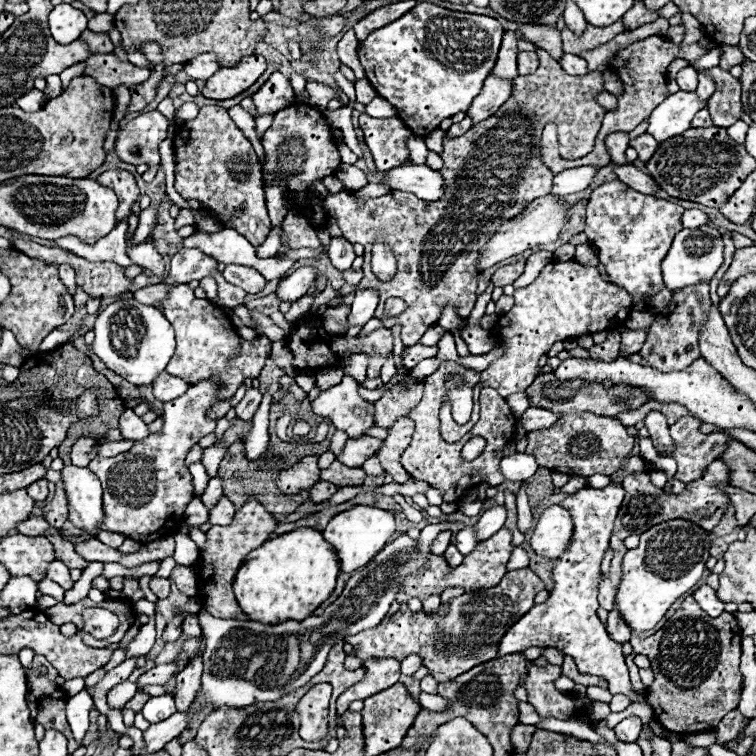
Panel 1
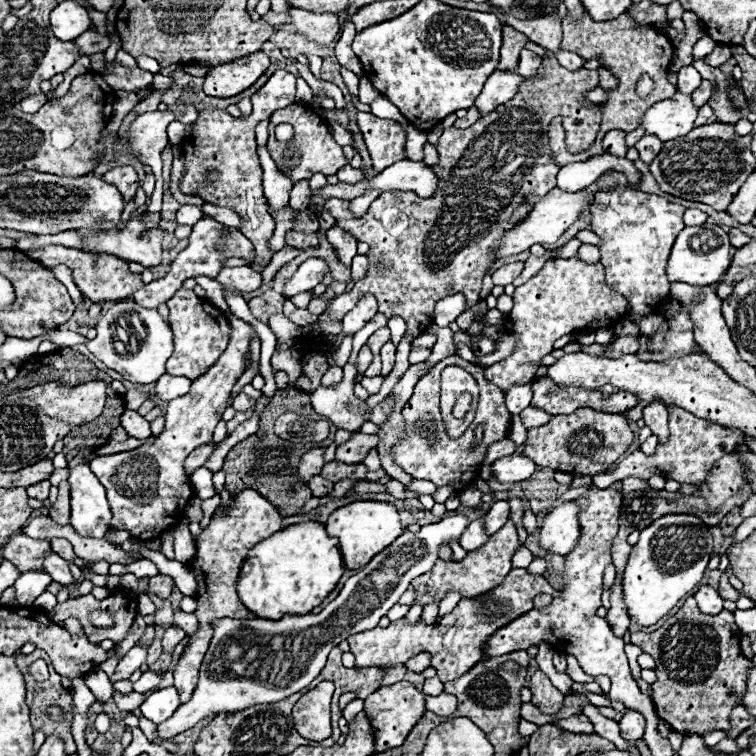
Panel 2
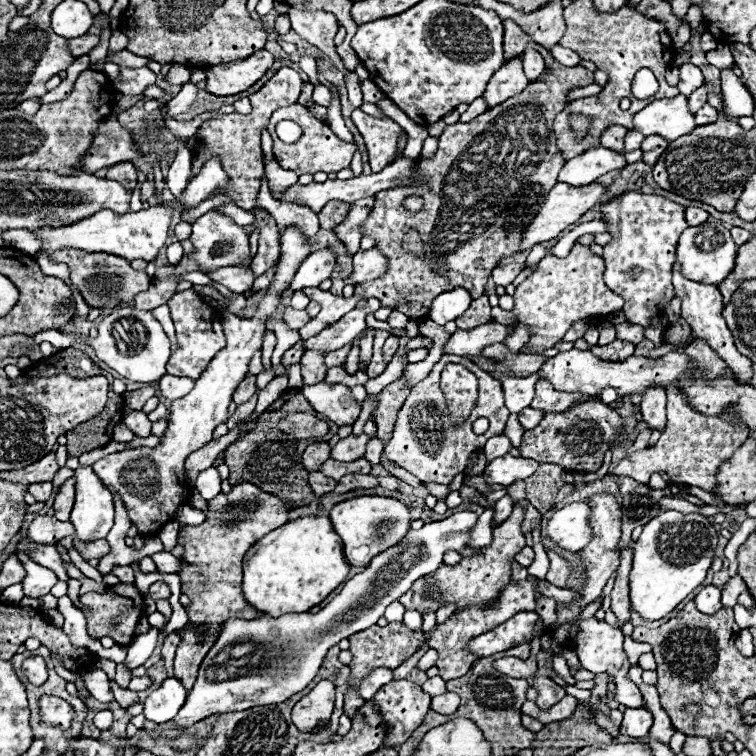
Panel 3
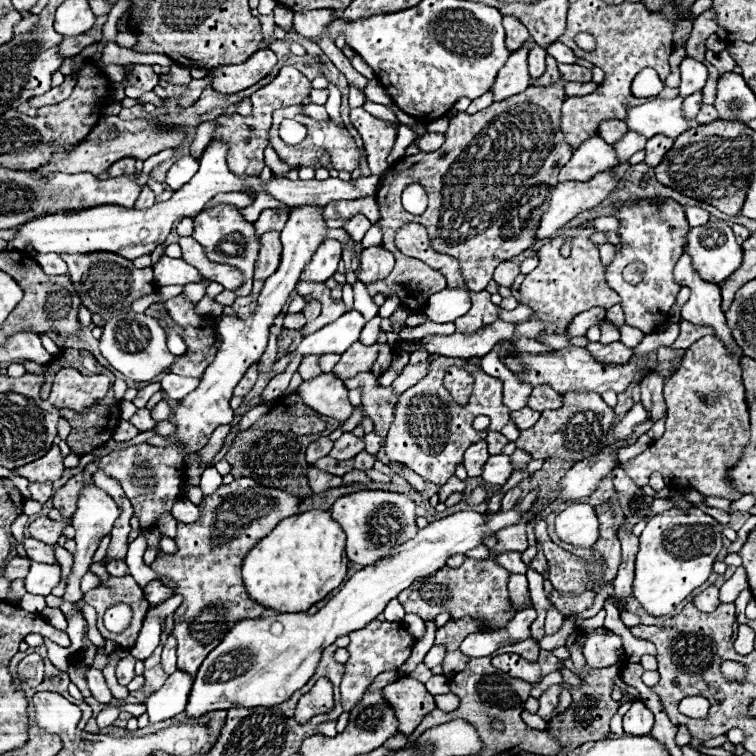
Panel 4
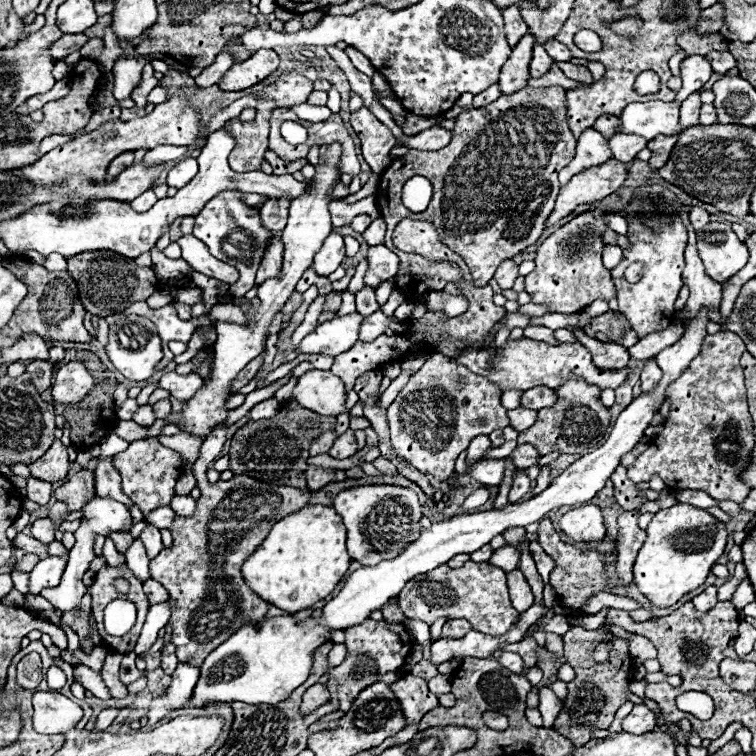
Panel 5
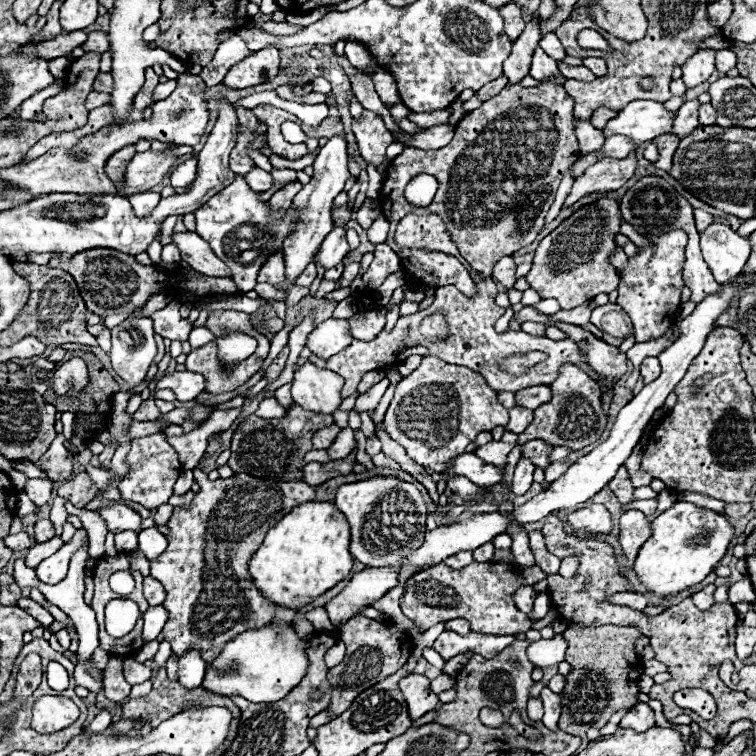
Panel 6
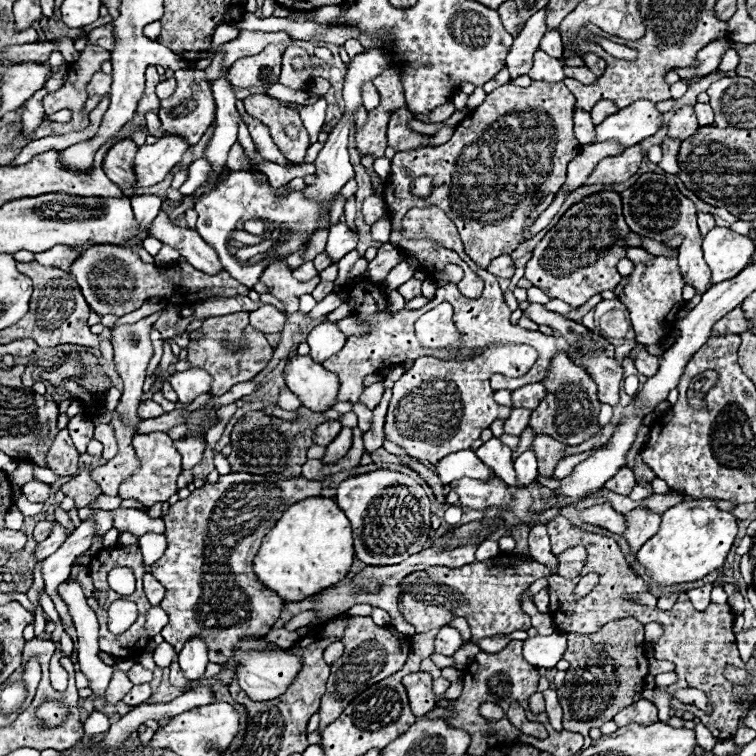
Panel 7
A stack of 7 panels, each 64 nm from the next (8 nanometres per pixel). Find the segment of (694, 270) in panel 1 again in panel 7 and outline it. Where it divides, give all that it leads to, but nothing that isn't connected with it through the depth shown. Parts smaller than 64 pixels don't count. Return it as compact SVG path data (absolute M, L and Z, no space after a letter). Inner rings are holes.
M714 226L702 242L704 260L712 270L712 282L724 282L740 274L754 254L754 242L730 228Z

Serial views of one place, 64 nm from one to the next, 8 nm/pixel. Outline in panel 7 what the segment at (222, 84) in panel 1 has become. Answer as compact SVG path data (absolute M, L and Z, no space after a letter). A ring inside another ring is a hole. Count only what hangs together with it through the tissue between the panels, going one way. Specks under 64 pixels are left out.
M268 46L256 56L236 60L228 70L228 82L236 88L276 84L280 76L280 60L282 50L276 46Z

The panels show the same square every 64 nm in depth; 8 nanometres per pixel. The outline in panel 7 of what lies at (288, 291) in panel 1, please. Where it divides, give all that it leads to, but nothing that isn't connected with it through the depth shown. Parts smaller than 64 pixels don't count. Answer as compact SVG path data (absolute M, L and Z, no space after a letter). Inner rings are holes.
M332 224L328 230L328 242L324 252L328 254L328 258L332 260L332 264L336 264L342 256L346 256L348 252L352 252L358 244L358 232L348 230L346 224Z

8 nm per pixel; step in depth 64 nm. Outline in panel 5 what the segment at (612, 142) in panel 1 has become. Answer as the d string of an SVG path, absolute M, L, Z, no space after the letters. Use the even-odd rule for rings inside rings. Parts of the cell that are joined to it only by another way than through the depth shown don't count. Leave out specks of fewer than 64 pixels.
M600 116L596 122L594 122L594 128L604 136L604 138L612 138L614 134L618 134L616 132L616 128L620 126L620 118L616 118L616 116Z

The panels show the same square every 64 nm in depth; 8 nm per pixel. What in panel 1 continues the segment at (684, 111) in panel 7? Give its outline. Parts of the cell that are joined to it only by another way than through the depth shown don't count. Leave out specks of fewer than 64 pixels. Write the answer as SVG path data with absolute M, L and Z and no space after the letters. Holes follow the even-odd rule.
M698 74L698 88L696 94L700 100L708 100L714 94L714 80L708 74Z

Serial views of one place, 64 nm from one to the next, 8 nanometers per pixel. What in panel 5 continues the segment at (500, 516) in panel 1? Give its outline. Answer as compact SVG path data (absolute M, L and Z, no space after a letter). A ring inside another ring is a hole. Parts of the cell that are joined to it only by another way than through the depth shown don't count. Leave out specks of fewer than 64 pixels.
M518 470L520 474L516 476L516 480L512 482L512 488L510 488L510 494L508 494L508 504L514 504L518 502L528 490L530 490L530 478L526 474L522 474L522 470Z

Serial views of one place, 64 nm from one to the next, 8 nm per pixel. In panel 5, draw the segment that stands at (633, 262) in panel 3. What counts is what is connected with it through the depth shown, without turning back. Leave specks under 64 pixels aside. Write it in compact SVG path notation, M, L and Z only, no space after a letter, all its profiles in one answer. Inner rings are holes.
M674 216L670 224L664 228L648 228L640 224L640 220L626 220L628 222L628 240L630 246L624 250L624 256L616 268L610 270L614 286L618 290L618 306L620 312L626 316L632 330L638 332L640 338L652 332L662 332L672 322L674 302L678 298L682 284L682 268L684 268L684 248L688 242L688 228L680 224L680 218ZM632 262L644 264L644 276L640 282L630 284L624 280L624 270Z

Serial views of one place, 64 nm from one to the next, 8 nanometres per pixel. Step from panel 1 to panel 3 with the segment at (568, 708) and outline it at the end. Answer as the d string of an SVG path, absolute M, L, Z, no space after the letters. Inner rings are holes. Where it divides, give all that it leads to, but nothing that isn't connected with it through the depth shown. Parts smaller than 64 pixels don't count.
M534 676L534 684L532 684L536 690L538 690L538 698L536 698L536 704L540 710L548 710L552 708L554 704L558 704L564 696L566 696L566 690L560 688L558 684L554 684L550 678L546 676Z

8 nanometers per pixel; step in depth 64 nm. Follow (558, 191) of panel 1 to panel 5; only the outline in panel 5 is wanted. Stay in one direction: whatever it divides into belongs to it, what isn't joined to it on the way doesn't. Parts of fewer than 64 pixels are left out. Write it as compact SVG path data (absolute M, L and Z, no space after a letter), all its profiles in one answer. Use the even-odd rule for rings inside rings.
M594 128L584 130L584 134L578 140L576 146L576 156L574 160L560 170L560 184L564 186L572 176L588 170L588 168L596 168L604 162L608 162L612 158L612 150L608 148L608 140L596 132Z

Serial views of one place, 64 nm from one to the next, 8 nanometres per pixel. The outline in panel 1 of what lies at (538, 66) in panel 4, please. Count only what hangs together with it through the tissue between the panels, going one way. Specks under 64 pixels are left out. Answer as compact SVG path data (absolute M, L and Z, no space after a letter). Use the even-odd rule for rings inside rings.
M518 52L518 72L522 76L536 72L536 68L538 68L536 52Z

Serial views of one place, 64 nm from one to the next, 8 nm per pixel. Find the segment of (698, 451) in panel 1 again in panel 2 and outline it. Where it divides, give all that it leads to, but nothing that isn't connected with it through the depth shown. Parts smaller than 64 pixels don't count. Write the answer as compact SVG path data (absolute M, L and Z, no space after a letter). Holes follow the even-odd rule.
M670 404L670 440L666 444L658 444L654 456L646 456L640 450L632 452L628 458L624 458L612 472L606 474L596 474L592 476L592 484L596 488L608 488L616 480L624 480L628 476L640 476L640 478L650 478L652 474L668 476L668 468L672 468L672 478L680 484L702 484L706 474L710 472L712 464L720 460L722 456L734 452L734 448L742 442L742 432L734 428L724 428L718 424L710 424L706 420L700 420L692 416L690 412Z

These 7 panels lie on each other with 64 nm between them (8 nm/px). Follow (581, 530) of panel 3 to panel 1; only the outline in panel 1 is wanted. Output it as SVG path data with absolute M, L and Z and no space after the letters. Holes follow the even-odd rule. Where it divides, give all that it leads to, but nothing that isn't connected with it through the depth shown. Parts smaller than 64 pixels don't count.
M560 506L546 508L530 532L530 548L544 558L558 558L572 538L572 518Z

